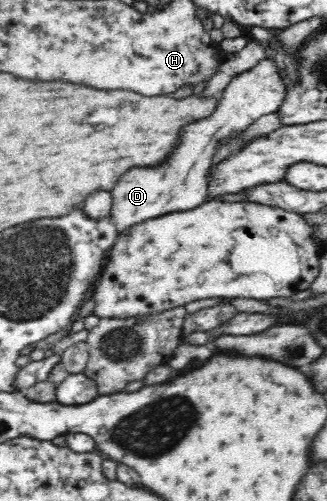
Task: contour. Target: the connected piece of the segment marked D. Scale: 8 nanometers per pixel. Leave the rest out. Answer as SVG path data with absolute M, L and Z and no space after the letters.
M266 56L251 69L239 73L223 91L223 97L217 103L217 109L201 121L185 125L181 131L181 143L173 153L167 157L165 163L157 167L137 167L129 169L117 185L113 187L113 209L111 217L119 233L129 229L131 225L143 223L151 217L161 217L173 211L187 211L199 207L207 201L207 171L211 159L219 149L219 141L231 137L233 133L245 131L253 121L263 115L278 113L285 103L289 86L282 78L283 69L280 69L274 56Z

